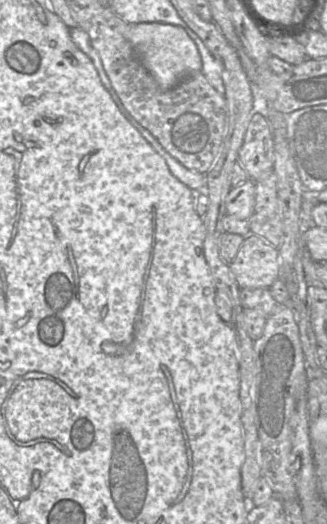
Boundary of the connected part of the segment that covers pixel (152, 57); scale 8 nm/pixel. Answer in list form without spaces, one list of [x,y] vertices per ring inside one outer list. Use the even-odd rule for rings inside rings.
[[[130,23],[129,40],[145,68],[163,89],[171,89],[194,73],[201,72],[202,59],[194,41],[180,26],[164,23]]]

